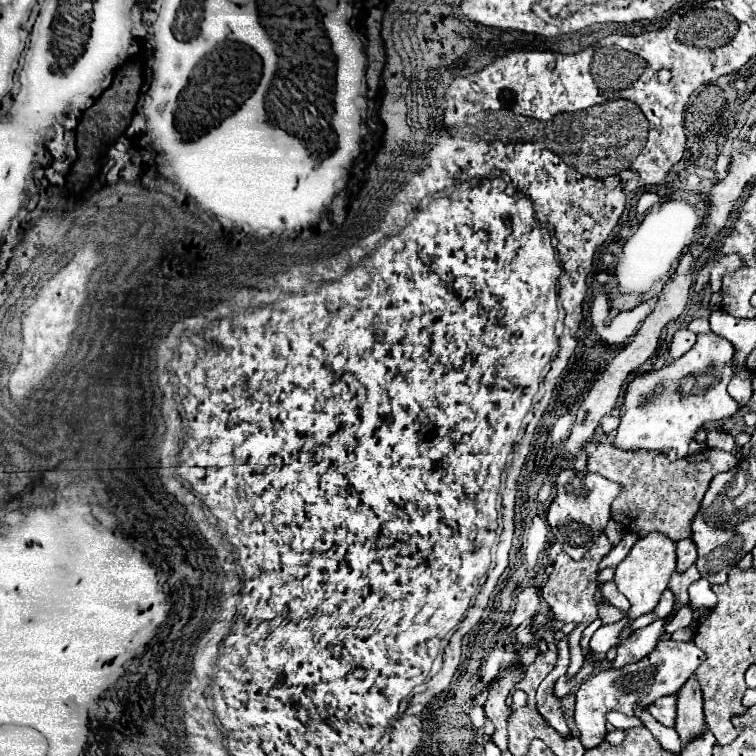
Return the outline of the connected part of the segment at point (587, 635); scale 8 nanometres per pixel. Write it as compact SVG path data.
M597 618L593 621L583 632L580 640L580 646L582 648L582 653L586 656L590 650L589 641L594 634L594 632L602 625L602 621Z

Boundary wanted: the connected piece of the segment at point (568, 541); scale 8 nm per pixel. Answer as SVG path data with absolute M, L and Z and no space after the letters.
M564 469L556 479L556 499L548 509L548 523L556 535L556 541L562 543L564 551L580 561L592 547L592 543L604 533L610 521L612 501L622 493L620 483L610 481L596 473L580 473L576 469Z

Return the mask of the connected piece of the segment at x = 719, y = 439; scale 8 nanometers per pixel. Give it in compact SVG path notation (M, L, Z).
M708 431L706 445L708 447L710 445L720 447L720 449L726 449L726 451L734 451L736 449L736 439L730 433L724 433L724 431Z

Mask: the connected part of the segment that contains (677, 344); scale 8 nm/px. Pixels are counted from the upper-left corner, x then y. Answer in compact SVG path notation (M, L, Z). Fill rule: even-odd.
M680 329L674 333L674 339L672 339L672 345L670 345L670 357L672 359L678 359L682 357L686 351L692 349L692 345L696 343L696 333L690 331L690 329Z

